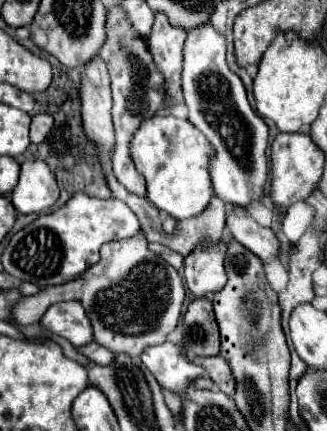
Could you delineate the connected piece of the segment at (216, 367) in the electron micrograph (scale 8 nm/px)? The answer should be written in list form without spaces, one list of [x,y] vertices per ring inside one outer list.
[[[221,355],[203,357],[203,359],[195,359],[195,361],[209,373],[209,377],[219,385],[221,391],[225,391],[227,395],[235,395],[233,373],[229,371],[229,363],[225,363],[225,359],[221,359]]]

